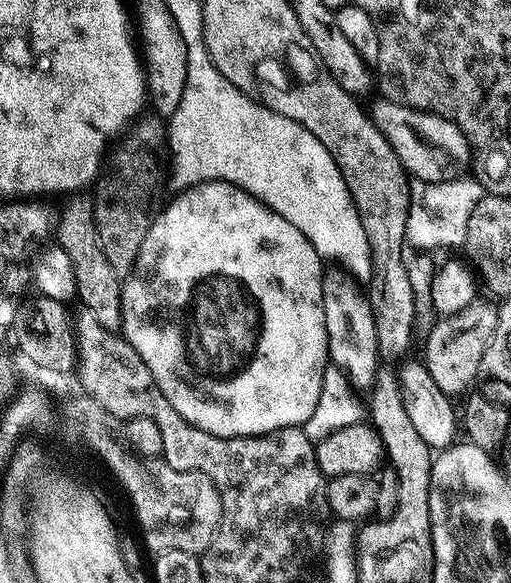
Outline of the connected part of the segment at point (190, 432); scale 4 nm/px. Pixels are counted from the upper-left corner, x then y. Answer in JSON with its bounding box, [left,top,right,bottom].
[76,312,323,550]

